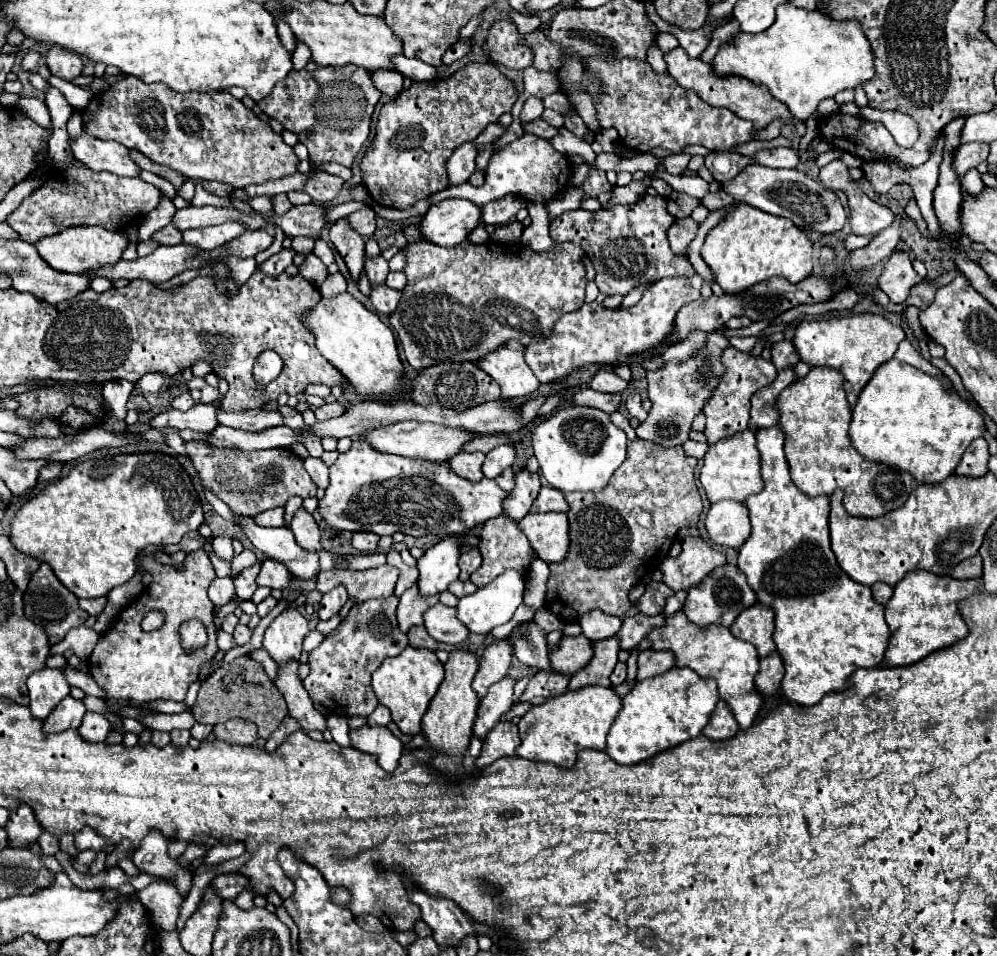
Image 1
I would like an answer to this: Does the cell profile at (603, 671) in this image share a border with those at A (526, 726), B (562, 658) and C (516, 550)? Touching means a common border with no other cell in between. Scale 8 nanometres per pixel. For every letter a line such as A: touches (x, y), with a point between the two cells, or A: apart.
A: touches (590, 685)
B: touches (588, 663)
C: apart

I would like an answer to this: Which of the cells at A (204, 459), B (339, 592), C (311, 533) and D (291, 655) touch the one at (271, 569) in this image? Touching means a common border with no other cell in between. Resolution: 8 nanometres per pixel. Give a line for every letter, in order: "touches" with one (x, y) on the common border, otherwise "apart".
A: apart
B: apart
C: apart
D: apart

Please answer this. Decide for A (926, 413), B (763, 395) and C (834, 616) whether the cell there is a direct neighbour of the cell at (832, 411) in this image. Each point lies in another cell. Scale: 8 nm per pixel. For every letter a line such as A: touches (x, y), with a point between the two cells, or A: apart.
A: touches (874, 461)
B: touches (777, 398)
C: touches (789, 470)

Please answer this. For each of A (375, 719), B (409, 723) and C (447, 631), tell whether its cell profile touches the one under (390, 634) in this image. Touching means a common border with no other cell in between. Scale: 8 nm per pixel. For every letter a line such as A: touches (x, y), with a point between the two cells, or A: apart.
A: touches (372, 711)
B: touches (377, 668)
C: apart

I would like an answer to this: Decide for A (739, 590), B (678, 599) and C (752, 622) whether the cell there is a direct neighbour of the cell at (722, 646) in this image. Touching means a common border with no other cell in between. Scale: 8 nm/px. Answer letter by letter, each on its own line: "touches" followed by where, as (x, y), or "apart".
A: touches (703, 628)
B: touches (673, 614)
C: touches (745, 641)

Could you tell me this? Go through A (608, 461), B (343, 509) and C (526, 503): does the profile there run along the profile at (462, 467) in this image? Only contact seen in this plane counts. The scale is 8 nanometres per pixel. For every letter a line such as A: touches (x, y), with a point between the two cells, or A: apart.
A: apart
B: touches (463, 477)
C: apart

